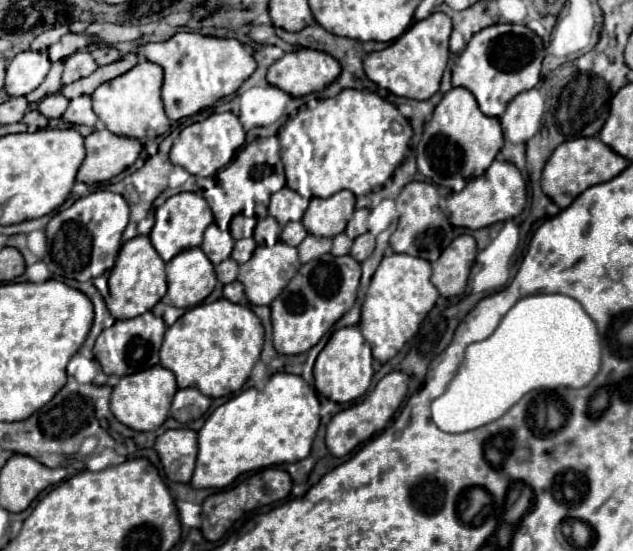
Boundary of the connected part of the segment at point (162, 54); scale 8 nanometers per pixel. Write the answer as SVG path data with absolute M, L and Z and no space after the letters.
M177 32L163 42L141 44L137 54L143 54L147 60L163 66L163 102L171 120L193 116L199 110L213 106L217 100L237 92L237 88L257 68L253 54L247 52L239 40L203 36L197 32Z

